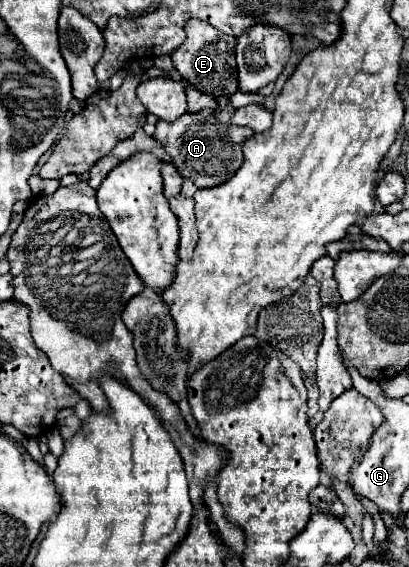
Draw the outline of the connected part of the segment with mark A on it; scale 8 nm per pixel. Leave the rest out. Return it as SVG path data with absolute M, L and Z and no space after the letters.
M230 95L218 99L218 109L202 109L198 113L184 113L180 119L168 123L158 121L154 139L166 149L172 157L172 165L178 169L182 179L192 181L198 189L218 187L226 183L242 165L242 145L248 141L254 131L250 127L234 127L232 125L234 107L230 105Z

